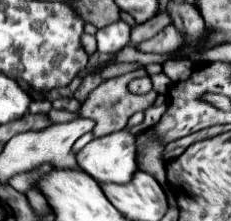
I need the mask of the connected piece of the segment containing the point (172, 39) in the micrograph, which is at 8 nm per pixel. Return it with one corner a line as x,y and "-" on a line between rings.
169,24
167,28
163,28
157,36
153,36
151,40
141,42
137,48
143,52
155,52
155,54
169,54
169,52
177,52
183,44
187,42
187,38
173,26

